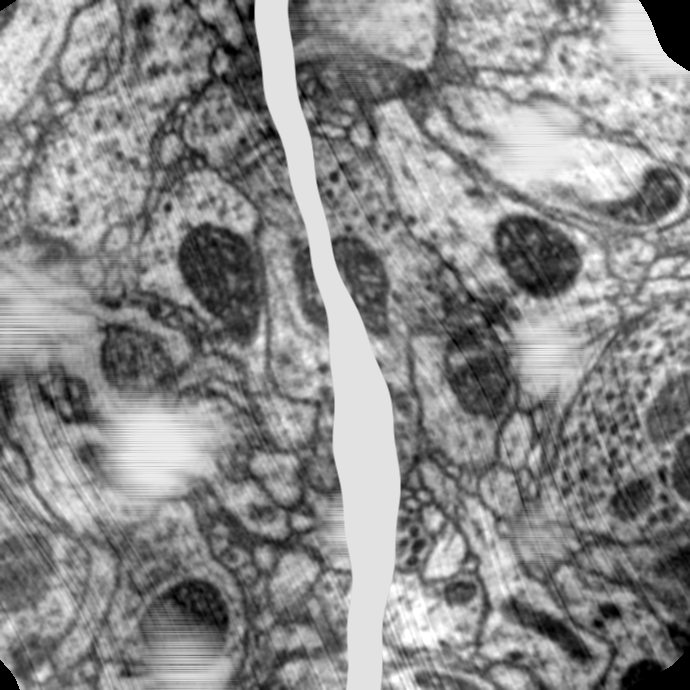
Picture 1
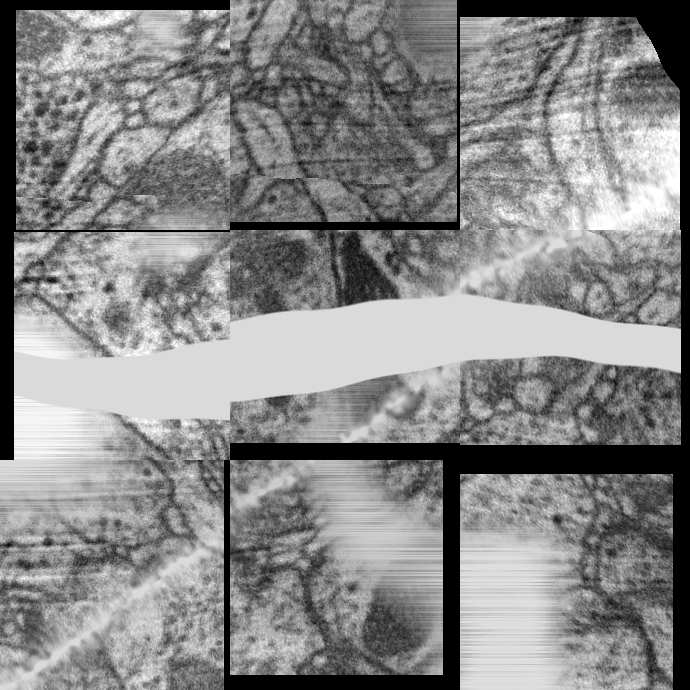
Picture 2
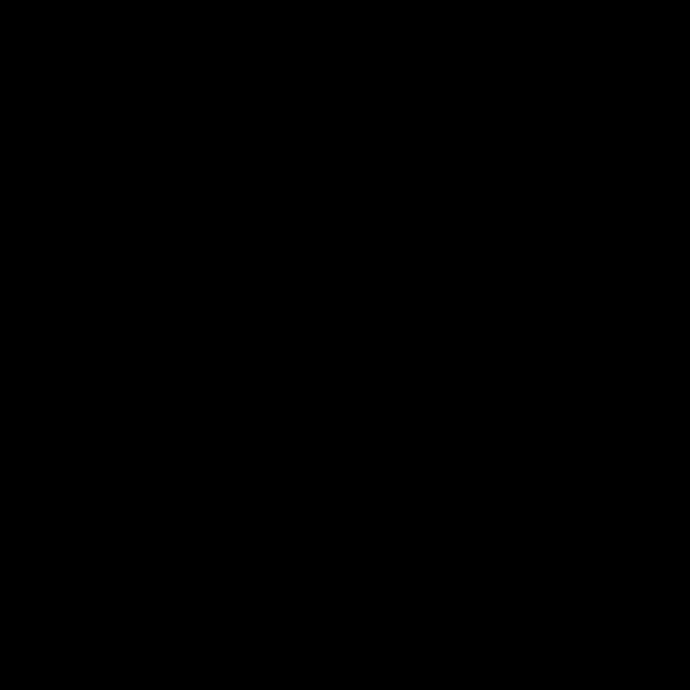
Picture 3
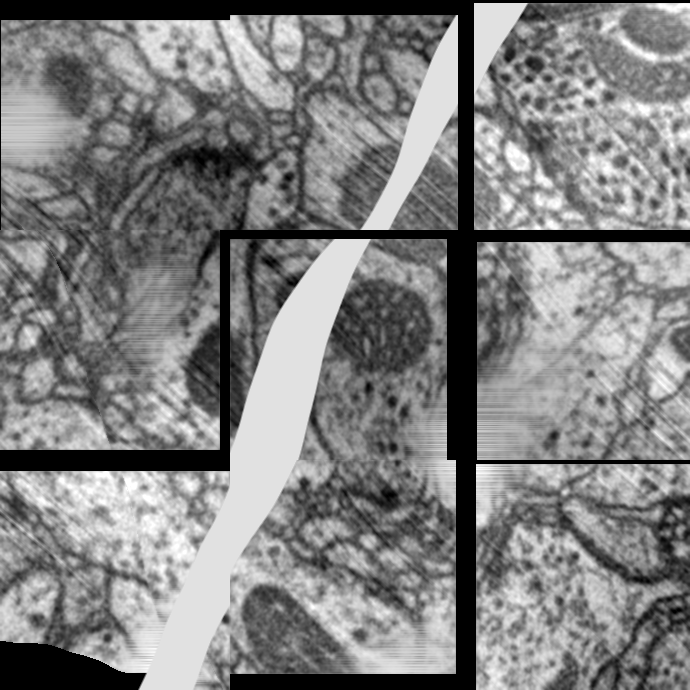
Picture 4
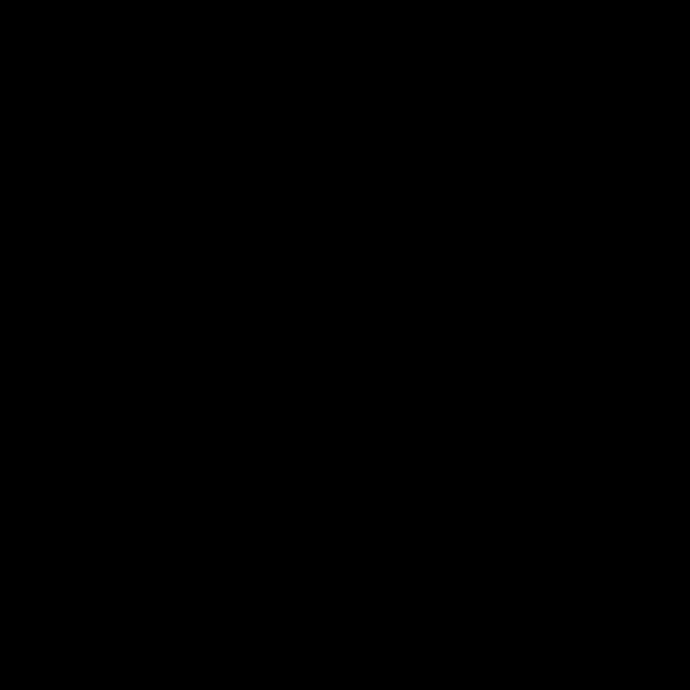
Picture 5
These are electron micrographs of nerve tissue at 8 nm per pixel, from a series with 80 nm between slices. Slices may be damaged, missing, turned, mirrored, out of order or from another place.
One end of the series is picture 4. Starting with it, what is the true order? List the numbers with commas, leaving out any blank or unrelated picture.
4, 2, 1

